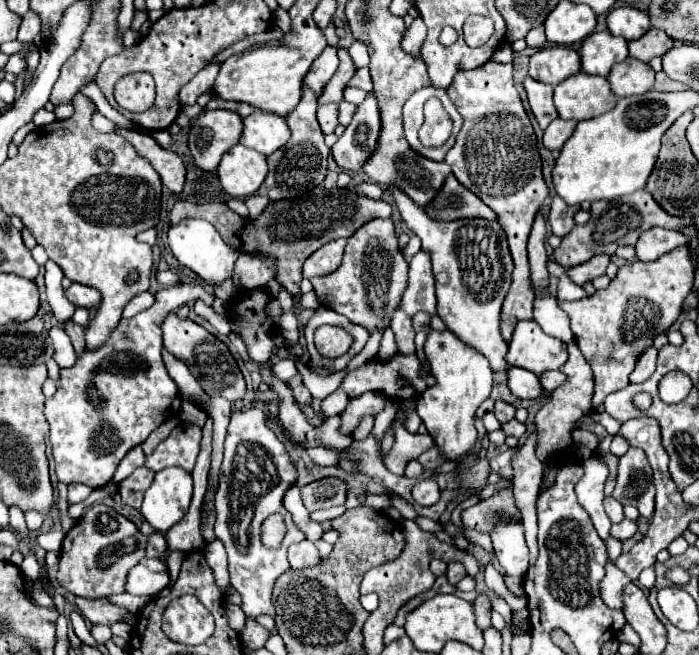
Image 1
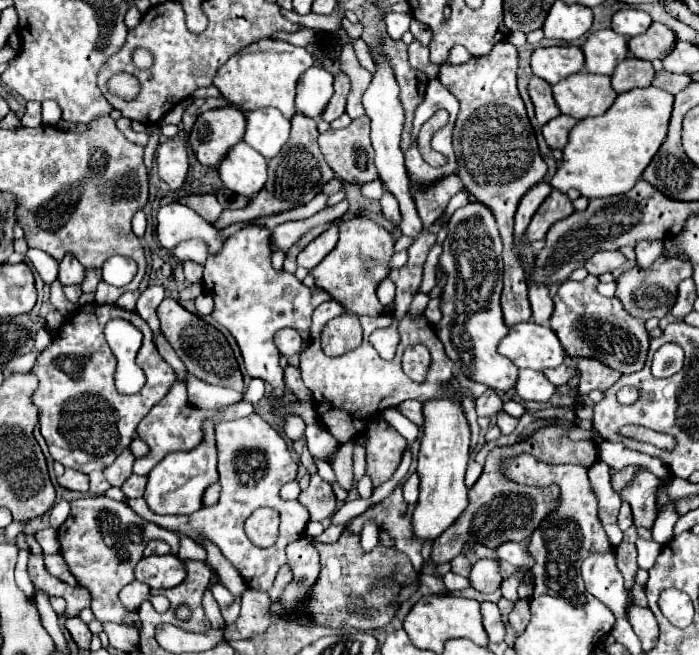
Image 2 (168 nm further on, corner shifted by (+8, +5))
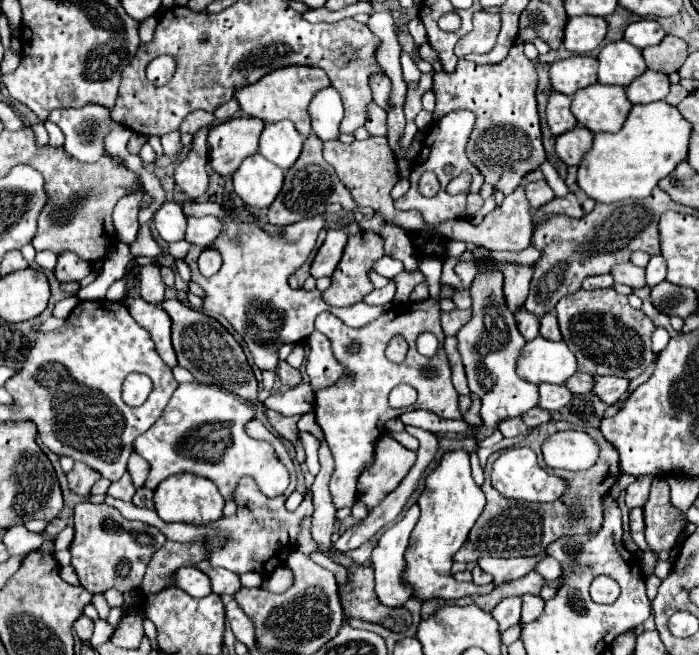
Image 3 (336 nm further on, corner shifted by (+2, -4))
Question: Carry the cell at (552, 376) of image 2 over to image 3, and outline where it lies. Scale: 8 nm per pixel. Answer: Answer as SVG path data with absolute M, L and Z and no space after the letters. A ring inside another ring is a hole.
M576 372L576 374L566 382L566 388L568 388L572 394L588 394L588 392L592 392L592 388L594 388L594 378L592 378L590 374Z

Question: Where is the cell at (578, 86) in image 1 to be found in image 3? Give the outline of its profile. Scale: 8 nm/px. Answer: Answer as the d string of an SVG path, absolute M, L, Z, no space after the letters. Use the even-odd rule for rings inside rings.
M592 84L572 96L572 114L578 124L596 132L618 132L630 112L632 104L626 98L624 86Z

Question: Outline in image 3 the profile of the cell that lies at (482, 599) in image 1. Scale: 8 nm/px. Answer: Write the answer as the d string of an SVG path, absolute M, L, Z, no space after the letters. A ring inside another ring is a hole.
M546 554L540 556L530 556L530 558L480 558L478 566L494 576L496 584L504 584L508 580L516 580L522 578L524 574L528 574Z

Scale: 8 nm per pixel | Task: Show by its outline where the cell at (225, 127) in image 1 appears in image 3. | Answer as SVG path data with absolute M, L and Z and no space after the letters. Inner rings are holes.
M232 118L210 128L210 166L220 176L232 176L244 158L258 152L262 130L264 122L260 118Z

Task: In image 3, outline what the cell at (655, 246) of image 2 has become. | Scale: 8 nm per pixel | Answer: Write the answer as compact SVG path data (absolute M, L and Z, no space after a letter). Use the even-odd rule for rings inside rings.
M652 256L648 266L646 266L646 282L650 288L660 284L666 278L666 268L664 268L664 258L662 256Z

